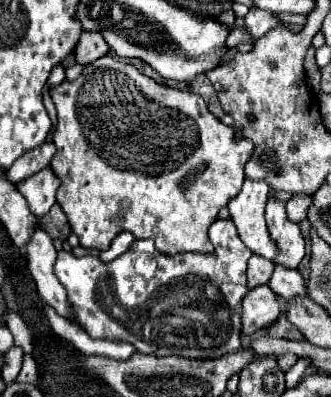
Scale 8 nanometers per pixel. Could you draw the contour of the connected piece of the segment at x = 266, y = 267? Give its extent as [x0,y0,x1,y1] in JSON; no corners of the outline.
[247,255,275,289]

